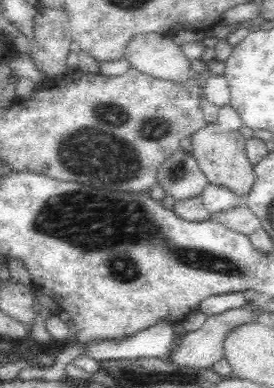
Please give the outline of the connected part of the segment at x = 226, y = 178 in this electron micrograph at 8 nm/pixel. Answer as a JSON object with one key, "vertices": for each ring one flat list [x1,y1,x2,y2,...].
{"vertices":[[217,122,207,123,191,135,194,157,198,167,208,180,208,183,228,187,238,197,245,197,254,183,254,165,248,160,245,141,248,136,241,130,223,130]]}

